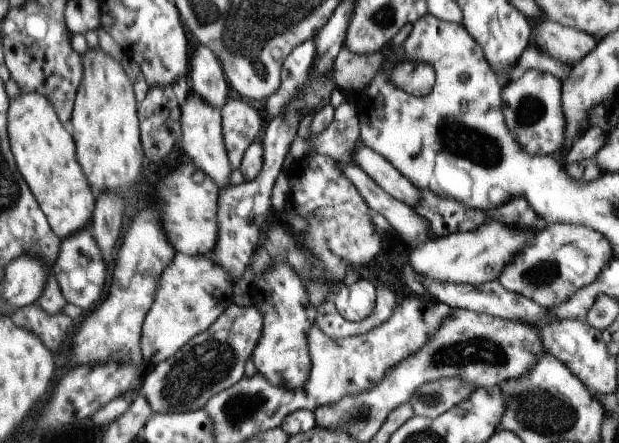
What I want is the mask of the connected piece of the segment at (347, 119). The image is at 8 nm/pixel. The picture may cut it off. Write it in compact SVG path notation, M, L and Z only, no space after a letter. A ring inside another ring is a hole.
M352 105L347 107L336 107L334 109L334 119L330 125L316 133L310 135L310 120L312 115L318 111L310 111L301 117L297 127L296 137L290 142L288 153L293 160L300 159L304 155L325 155L331 157L338 163L353 163L352 151L354 151L354 143L359 139L359 122L356 113L352 111Z

